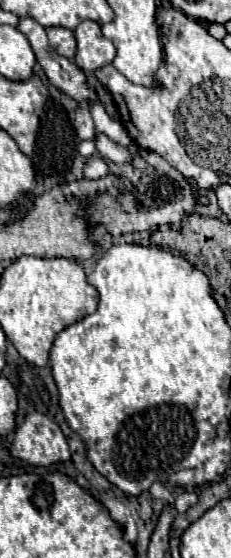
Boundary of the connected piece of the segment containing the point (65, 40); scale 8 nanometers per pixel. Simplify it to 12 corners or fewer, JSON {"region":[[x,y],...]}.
{"region":[[48,27],[48,43],[66,59],[74,59],[74,31]]}

